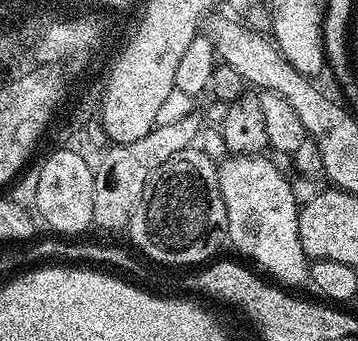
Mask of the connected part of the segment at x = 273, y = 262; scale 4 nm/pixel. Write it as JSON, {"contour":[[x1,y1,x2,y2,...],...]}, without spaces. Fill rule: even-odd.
{"contour":[[261,153,231,155,218,164,216,175,222,200,225,201,228,240,241,254,251,259,252,264,257,263,265,269,276,284,287,289,299,289,295,287,305,287,310,282,309,260,300,243,299,202,294,195,292,182,286,180,280,169,265,156]]}

